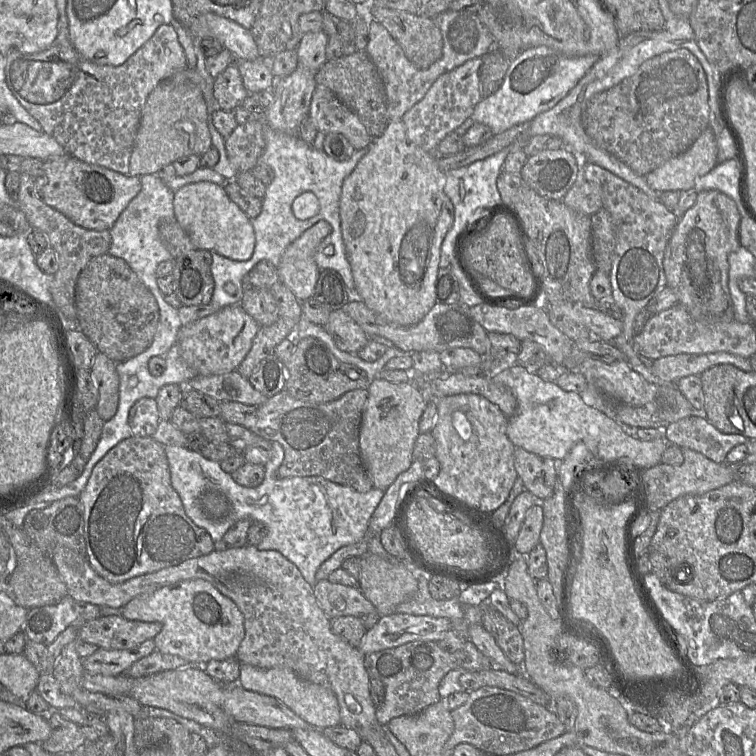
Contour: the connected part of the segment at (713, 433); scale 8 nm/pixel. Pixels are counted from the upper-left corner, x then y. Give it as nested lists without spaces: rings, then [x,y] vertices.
[[[701,413],[667,424],[663,430],[668,443],[699,452],[716,463],[726,463],[726,455],[732,448],[749,442],[749,439],[742,435],[722,433]]]

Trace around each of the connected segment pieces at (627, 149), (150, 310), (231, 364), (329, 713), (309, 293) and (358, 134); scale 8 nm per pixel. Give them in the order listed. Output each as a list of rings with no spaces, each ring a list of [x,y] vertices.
[[[687,49],[659,54],[642,63],[632,76],[589,99],[581,120],[586,134],[597,146],[646,176],[686,151],[709,127],[706,73]]]
[[[108,253],[93,258],[77,279],[75,304],[79,330],[89,338],[98,352],[104,353],[114,362],[133,358],[152,344],[160,318],[158,303],[154,295],[123,259]]]
[[[240,304],[229,305],[182,326],[178,332],[177,343],[181,357],[197,375],[221,375],[237,370],[250,351],[260,327]]]
[[[241,663],[238,684],[246,690],[275,697],[314,728],[322,730],[341,725],[340,709],[335,694],[322,685],[300,678],[288,668],[258,668]]]
[[[320,220],[288,245],[282,254],[277,267],[279,281],[300,302],[313,296],[320,272],[314,260],[314,255],[321,241],[330,232],[330,224]]]
[[[316,85],[309,116],[320,133],[340,133],[356,150],[369,147],[373,140],[359,117],[326,86]]]

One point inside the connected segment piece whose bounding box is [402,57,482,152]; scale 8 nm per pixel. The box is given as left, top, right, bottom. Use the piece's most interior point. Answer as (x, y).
(452, 98)

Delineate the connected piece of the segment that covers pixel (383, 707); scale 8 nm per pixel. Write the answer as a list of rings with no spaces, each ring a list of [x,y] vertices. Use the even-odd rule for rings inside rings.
[[[412,641],[406,644],[365,655],[369,677],[380,679],[385,688],[383,702],[376,707],[376,717],[386,725],[395,717],[414,715],[439,702],[439,685],[444,676],[457,669],[453,653],[443,650],[433,641]]]

